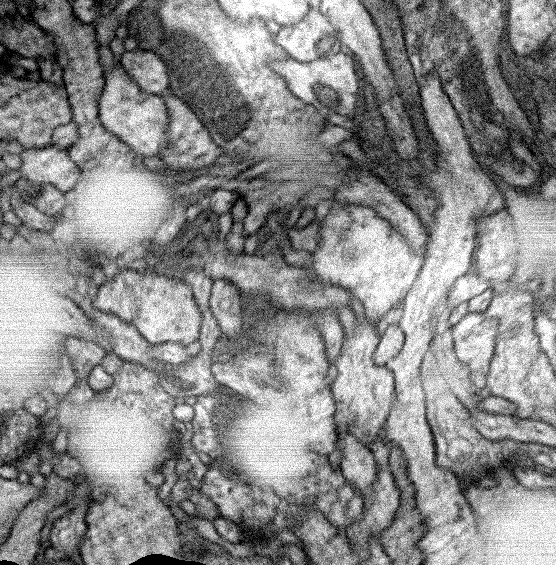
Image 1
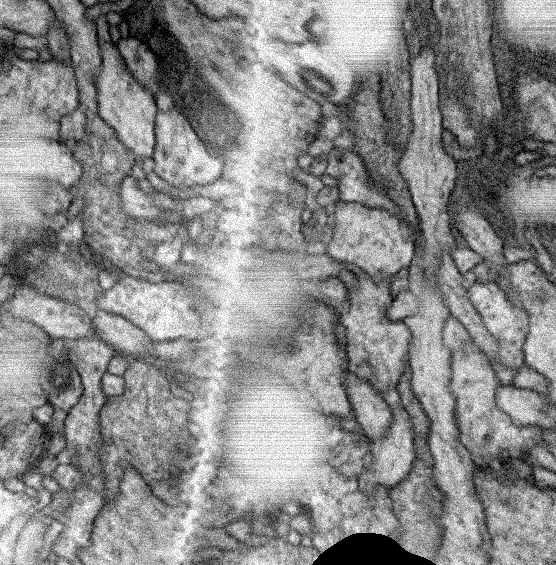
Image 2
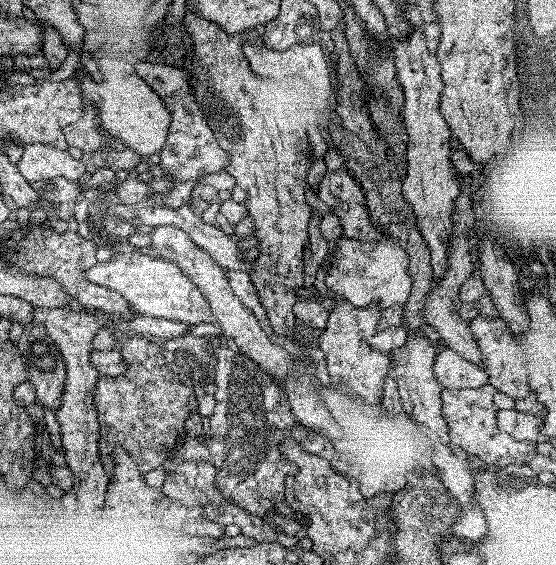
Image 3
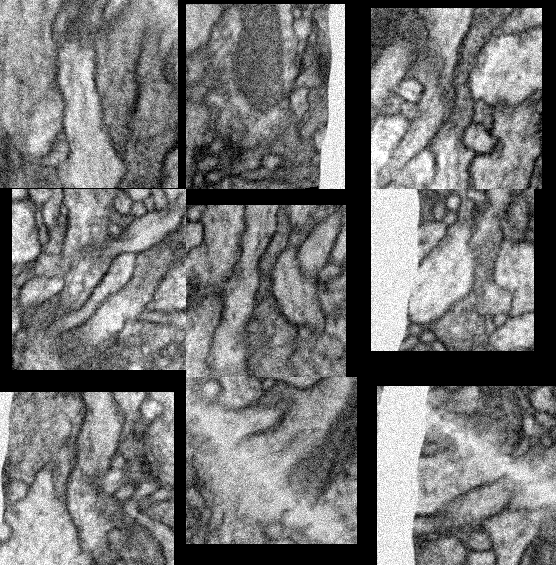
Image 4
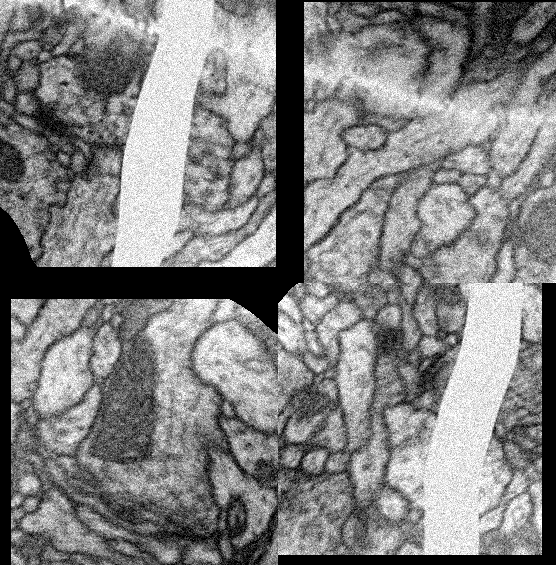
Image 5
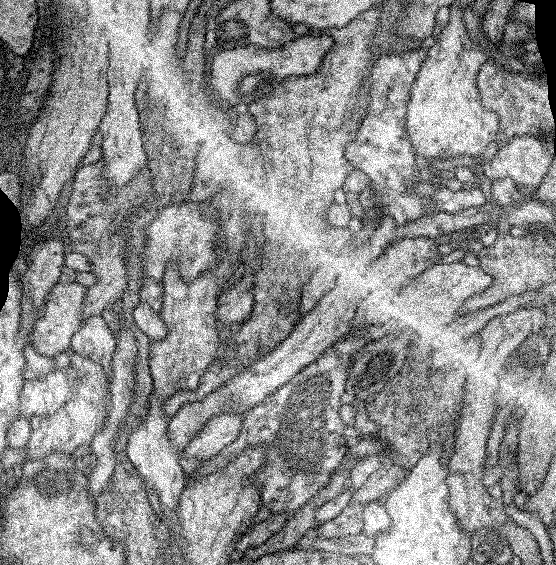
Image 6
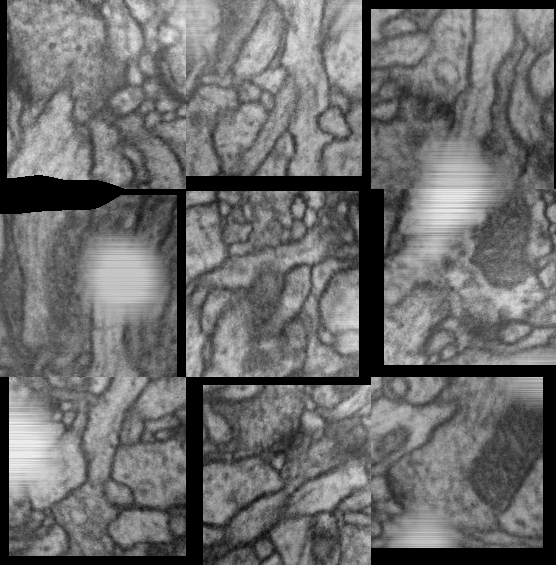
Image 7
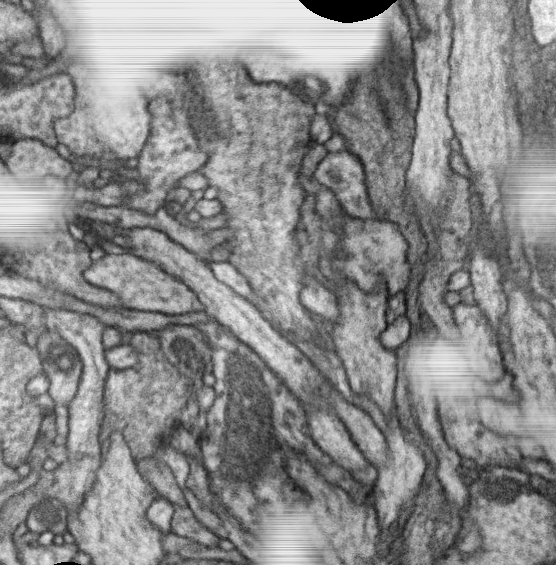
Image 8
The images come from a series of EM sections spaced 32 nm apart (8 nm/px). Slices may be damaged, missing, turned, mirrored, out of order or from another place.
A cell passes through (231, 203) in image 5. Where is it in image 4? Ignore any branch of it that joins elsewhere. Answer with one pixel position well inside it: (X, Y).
(315, 251)

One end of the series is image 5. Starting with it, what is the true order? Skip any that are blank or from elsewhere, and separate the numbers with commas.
5, 1, 7, 2, 4, 3, 8, 6

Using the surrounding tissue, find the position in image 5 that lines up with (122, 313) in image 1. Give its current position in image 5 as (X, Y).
(394, 435)

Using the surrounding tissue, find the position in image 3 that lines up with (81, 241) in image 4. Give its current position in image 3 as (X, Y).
(286, 269)

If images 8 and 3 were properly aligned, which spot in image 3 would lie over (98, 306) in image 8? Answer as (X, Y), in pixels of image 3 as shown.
(92, 305)

